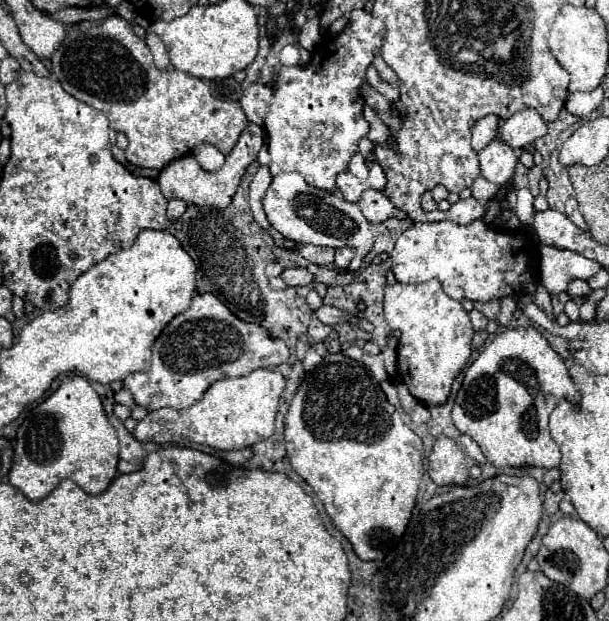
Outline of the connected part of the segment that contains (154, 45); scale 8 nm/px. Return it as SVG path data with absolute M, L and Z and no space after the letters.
M147 31L143 39L145 39L145 43L149 45L149 49L151 49L151 53L153 53L155 65L157 65L159 69L167 69L167 67L169 67L169 57L167 57L167 51L165 51L163 41L161 41L153 31Z

